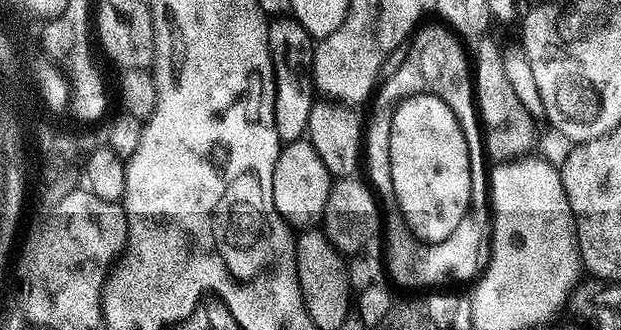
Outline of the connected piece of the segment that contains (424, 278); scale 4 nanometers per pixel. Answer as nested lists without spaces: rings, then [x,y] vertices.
[[[478,160],[471,161],[470,175],[472,188],[470,189],[470,206],[466,210],[464,220],[456,224],[452,236],[446,242],[428,242],[416,240],[410,233],[402,213],[398,211],[398,204],[393,200],[381,203],[380,210],[384,215],[384,238],[386,234],[386,254],[384,266],[388,271],[388,278],[395,287],[398,286],[430,286],[426,288],[442,288],[445,282],[473,283],[480,274],[480,263],[484,258],[482,241],[487,241],[488,231],[492,226],[492,203],[488,197],[488,166]]]

